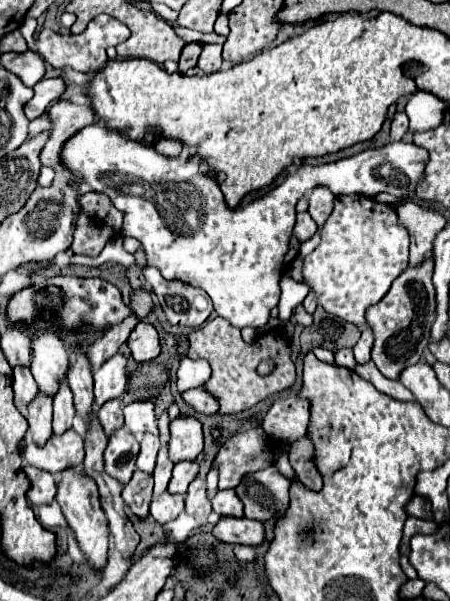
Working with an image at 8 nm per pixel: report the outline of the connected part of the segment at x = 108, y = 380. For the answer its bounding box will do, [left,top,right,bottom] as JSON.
[94,352,126,408]

